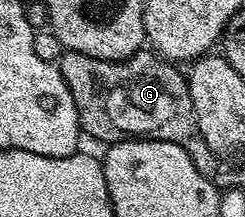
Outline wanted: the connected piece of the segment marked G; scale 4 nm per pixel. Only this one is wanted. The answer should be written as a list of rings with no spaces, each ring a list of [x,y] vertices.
[[[140,50],[134,52],[131,56],[128,56],[125,60],[98,60],[97,58],[93,58],[92,56],[86,56],[85,54],[81,54],[80,52],[68,52],[64,51],[62,53],[63,57],[60,60],[57,60],[57,67],[59,73],[61,74],[61,78],[65,78],[65,86],[69,86],[69,94],[73,94],[73,102],[77,106],[77,114],[79,115],[79,127],[82,129],[84,133],[87,132],[92,136],[95,140],[103,140],[107,136],[107,124],[112,128],[113,131],[119,132],[115,134],[122,134],[127,138],[142,138],[145,140],[160,140],[161,142],[173,142],[177,146],[181,146],[186,150],[189,154],[189,158],[192,162],[197,166],[197,170],[203,176],[208,178],[218,177],[221,171],[221,158],[217,155],[213,150],[209,148],[207,143],[205,142],[205,138],[201,138],[201,130],[199,129],[199,123],[197,122],[197,114],[193,110],[193,98],[189,94],[189,90],[187,89],[187,77],[181,71],[178,72],[176,65],[172,63],[172,61],[164,60],[162,56],[159,55],[158,52],[154,50]]]

